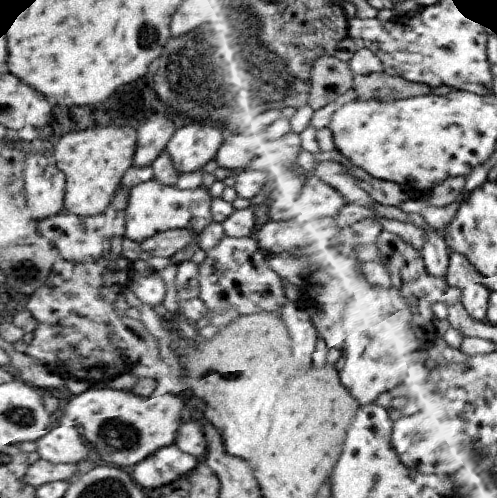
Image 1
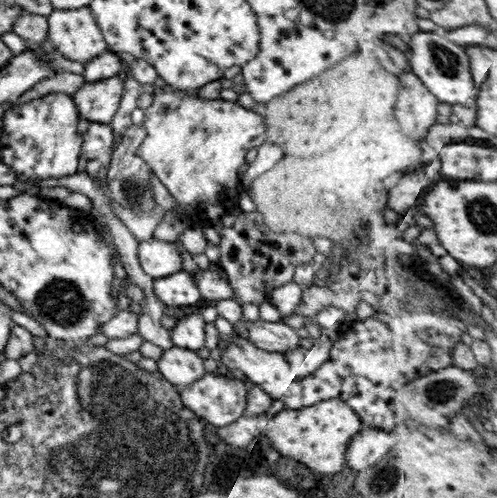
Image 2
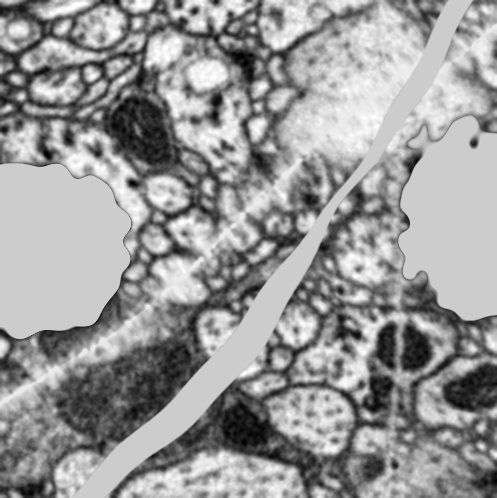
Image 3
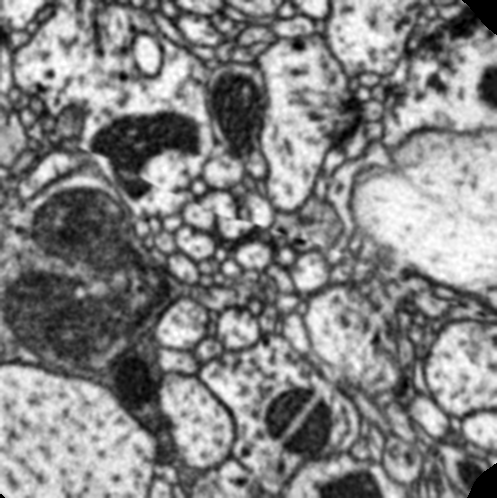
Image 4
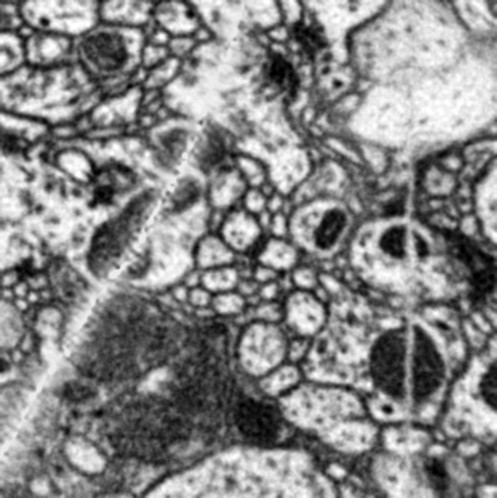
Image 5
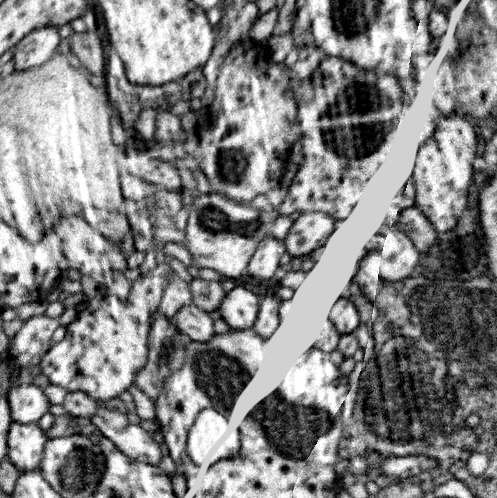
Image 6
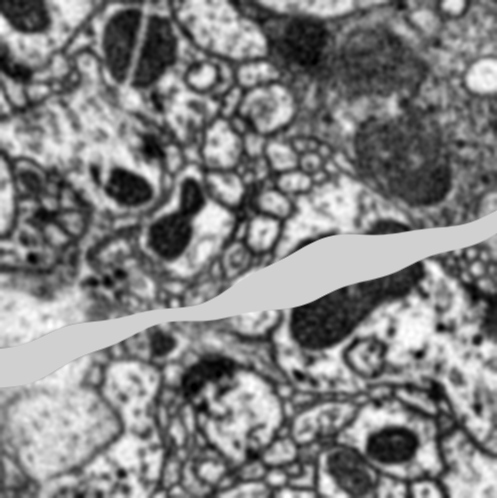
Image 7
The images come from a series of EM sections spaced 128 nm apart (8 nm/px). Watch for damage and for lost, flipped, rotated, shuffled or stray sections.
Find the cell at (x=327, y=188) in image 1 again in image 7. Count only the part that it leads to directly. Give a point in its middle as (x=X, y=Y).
(x=255, y=320)

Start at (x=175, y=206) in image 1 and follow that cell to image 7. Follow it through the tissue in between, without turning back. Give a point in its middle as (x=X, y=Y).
(x=222, y=148)

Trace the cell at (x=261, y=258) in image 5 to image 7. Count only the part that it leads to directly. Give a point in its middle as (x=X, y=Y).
(x=227, y=186)

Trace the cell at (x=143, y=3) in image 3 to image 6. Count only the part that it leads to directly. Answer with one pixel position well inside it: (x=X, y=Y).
(x=28, y=404)

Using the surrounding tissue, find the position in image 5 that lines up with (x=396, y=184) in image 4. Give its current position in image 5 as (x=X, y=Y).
(x=358, y=101)

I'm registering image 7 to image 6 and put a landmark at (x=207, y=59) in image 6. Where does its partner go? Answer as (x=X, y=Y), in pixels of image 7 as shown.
(x=20, y=159)

